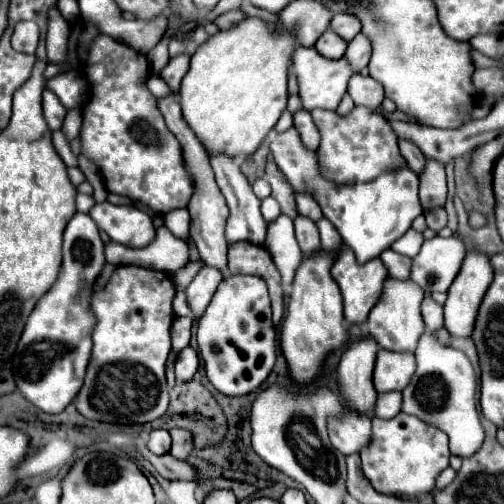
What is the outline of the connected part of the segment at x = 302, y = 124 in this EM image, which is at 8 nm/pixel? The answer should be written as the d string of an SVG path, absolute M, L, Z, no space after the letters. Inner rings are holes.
M302 109L302 111L296 111L296 113L294 113L294 129L298 131L302 145L304 145L308 151L316 151L318 141L320 141L320 135L318 135L318 131L316 131L316 125L312 123L310 113L306 113L304 109Z

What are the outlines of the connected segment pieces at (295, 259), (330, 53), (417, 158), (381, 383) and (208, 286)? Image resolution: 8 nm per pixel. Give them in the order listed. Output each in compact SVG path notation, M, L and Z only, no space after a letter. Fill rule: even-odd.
M281 214L267 228L266 243L264 247L274 259L276 269L282 275L282 283L290 285L294 277L294 269L302 261L302 253L298 247L298 241L294 237L293 220Z
M330 29L316 41L314 47L322 57L330 57L330 59L340 59L346 51L346 43L336 33L332 33Z
M402 137L398 139L398 147L400 147L400 153L404 153L408 167L414 173L420 173L424 169L424 155L420 153L420 149L416 149L416 145L412 145L412 141L404 141Z
M378 351L374 367L374 387L378 393L402 391L414 375L416 363L412 353Z
M202 265L202 269L196 273L192 283L186 287L188 305L192 307L194 317L200 317L204 313L204 309L208 307L210 299L214 297L214 291L222 279L224 279L224 275L218 269L212 269L210 265Z

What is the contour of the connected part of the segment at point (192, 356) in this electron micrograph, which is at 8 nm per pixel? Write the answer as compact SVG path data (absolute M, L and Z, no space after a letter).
M188 345L184 347L180 353L178 353L178 359L176 359L176 381L188 381L194 377L196 369L200 365L200 359L198 359L198 353Z

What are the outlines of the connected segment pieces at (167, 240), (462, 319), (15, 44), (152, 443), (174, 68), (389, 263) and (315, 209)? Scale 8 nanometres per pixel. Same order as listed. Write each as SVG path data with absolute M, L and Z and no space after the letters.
M160 227L156 239L144 249L128 249L126 245L116 245L116 241L104 247L106 261L112 265L140 265L164 273L176 273L188 263L188 245L174 237L166 227Z
M466 251L466 257L464 257L464 265L460 267L460 273L456 275L456 281L450 285L448 289L448 299L444 303L444 325L446 329L452 333L452 335L458 335L458 337L470 337L472 333L472 327L474 327L474 319L476 319L476 313L478 313L478 305L488 289L488 285L492 283L492 263L490 263L490 257L482 251Z
M22 21L14 25L14 33L12 33L12 49L34 55L36 53L36 45L38 45L38 27L32 21Z
M156 429L150 433L150 441L148 441L148 449L156 455L164 455L170 451L170 433L164 429Z
M182 53L171 58L168 61L168 65L166 65L162 71L158 71L158 75L170 85L170 89L172 89L174 93L178 93L180 81L182 81L182 77L184 77L186 71L188 71L188 63L190 63L190 57L185 53Z
M386 249L382 255L380 255L384 267L388 269L388 275L394 277L394 279L408 279L410 275L410 265L412 261L392 249Z
M302 189L302 191L296 191L296 205L298 205L298 211L304 213L306 217L310 217L312 221L318 221L318 217L322 217L322 211L320 211L320 205L314 197L314 193Z

